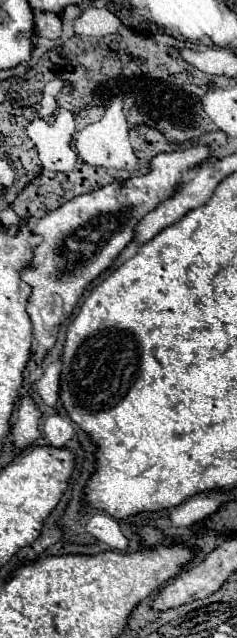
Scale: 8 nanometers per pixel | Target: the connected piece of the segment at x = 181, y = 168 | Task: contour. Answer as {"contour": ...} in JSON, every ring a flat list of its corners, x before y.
{"contour":[[192,146,184,152,158,154,150,162,150,174,136,176,136,178,130,178,124,182,114,182,114,184,104,186,100,190,94,190,90,194,80,194,80,196,72,198,70,202,66,202,64,206,60,206,58,210,48,212,44,218,40,218,36,222,32,222,32,220,28,222,28,230,34,236,38,236,38,244,34,248,34,256,32,256,30,264,20,270,20,278,24,282,28,282,28,286,32,288,30,298,28,298,30,302,26,304,26,312,30,314,30,320,32,320,32,338,34,338,32,360,36,364,42,364,46,352,54,346,60,326,70,318,84,288,98,274,102,274,112,264,112,260,128,246,128,242,132,240,132,234,134,234,134,226,138,224,138,218,146,216,150,210,154,210,154,206,158,206,160,202,170,198,170,194,174,194,176,184,180,182,180,174,192,170,194,166,204,162,206,158,208,158,206,146]]}

